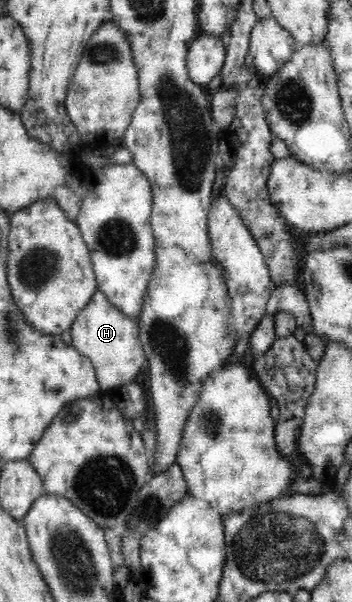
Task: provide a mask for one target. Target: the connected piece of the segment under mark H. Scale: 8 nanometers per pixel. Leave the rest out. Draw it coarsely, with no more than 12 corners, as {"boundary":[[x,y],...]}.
{"boundary":[[100,290],[79,312],[72,345],[101,393],[139,376],[137,320]]}

